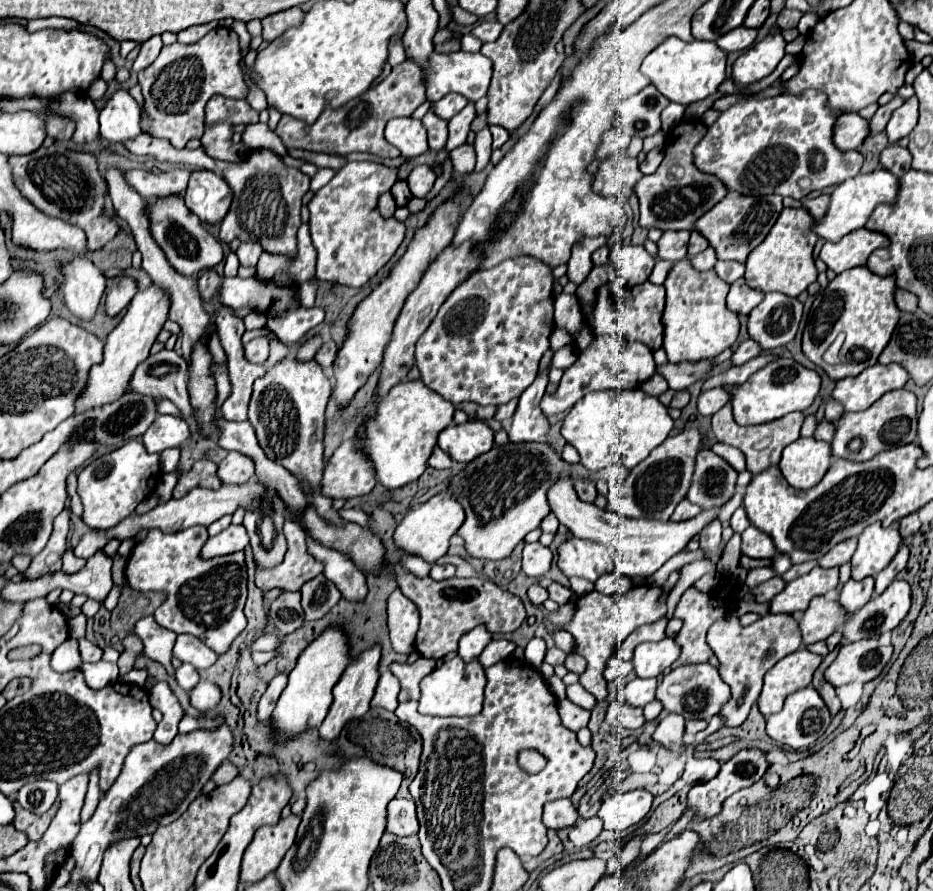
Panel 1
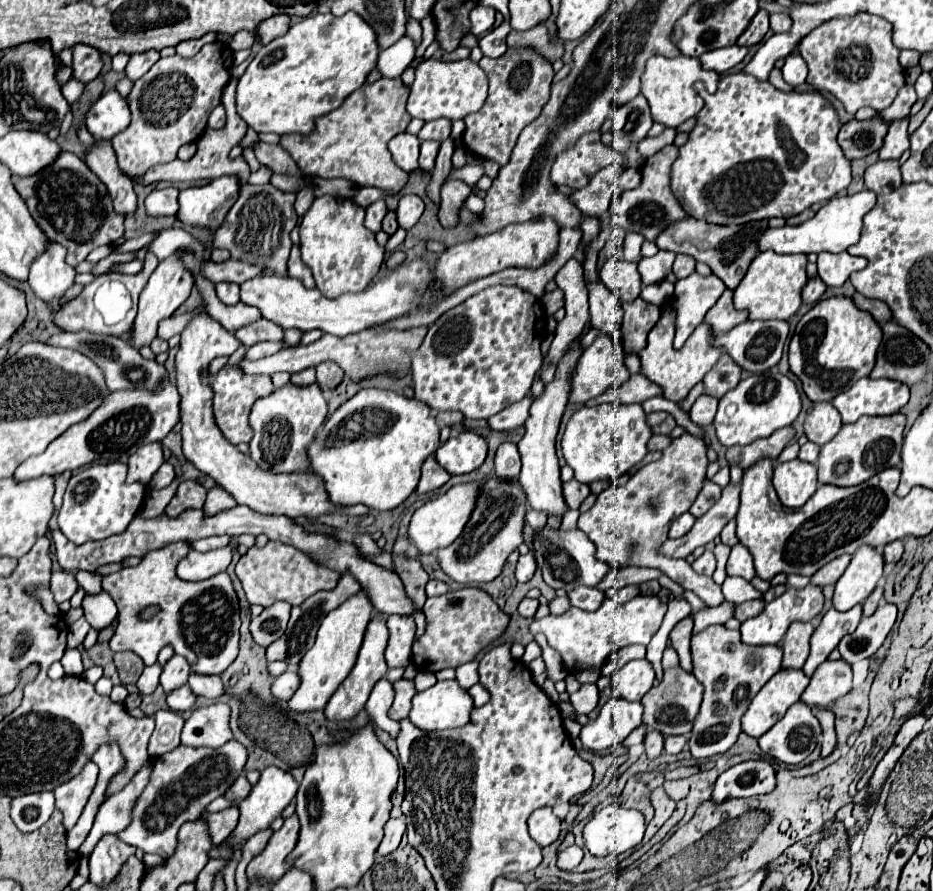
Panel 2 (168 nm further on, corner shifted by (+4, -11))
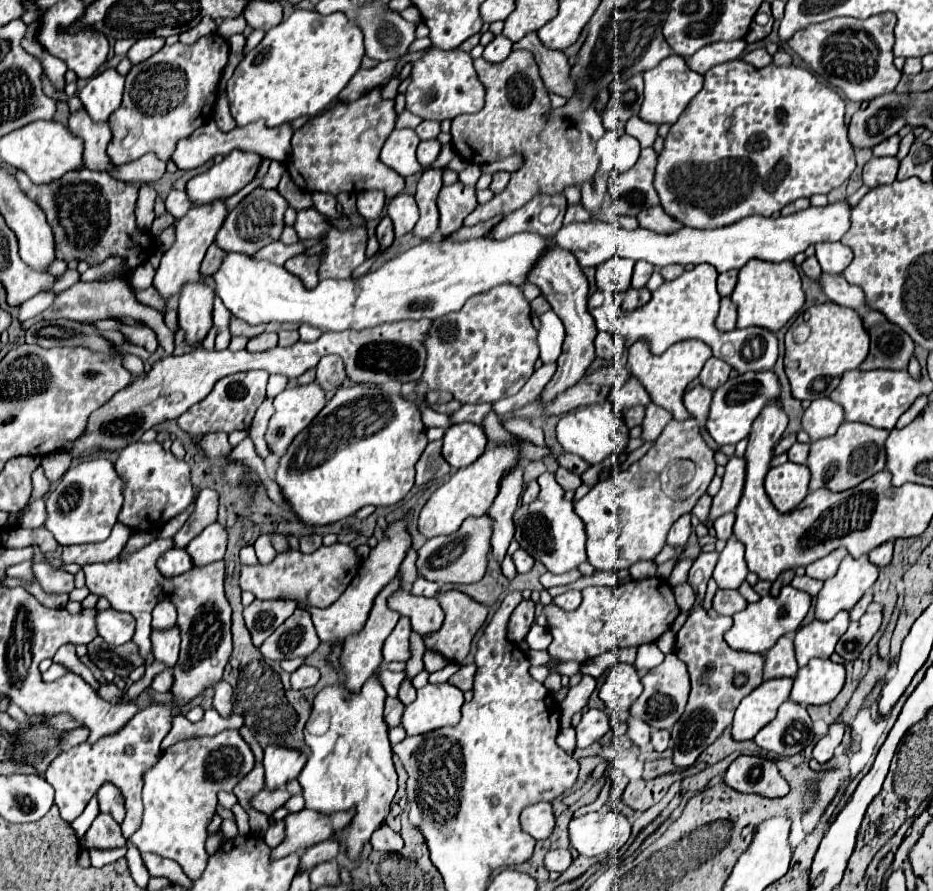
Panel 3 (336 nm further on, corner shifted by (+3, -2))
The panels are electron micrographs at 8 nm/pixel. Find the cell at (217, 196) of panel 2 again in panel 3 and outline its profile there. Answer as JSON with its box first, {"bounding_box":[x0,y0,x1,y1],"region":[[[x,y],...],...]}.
{"bounding_box":[187,150,263,204],"region":[[[233,150],[223,158],[223,162],[213,164],[203,174],[193,176],[187,182],[187,196],[193,200],[193,204],[229,198],[255,178],[261,160],[263,158],[259,154]]]}

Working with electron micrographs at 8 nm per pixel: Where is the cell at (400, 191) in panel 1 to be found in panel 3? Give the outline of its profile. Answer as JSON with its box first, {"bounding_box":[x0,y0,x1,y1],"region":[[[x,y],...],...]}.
{"bounding_box":[377,216,393,252],"region":[[[387,216],[377,226],[377,240],[379,240],[379,250],[381,252],[387,250],[391,246],[391,242],[393,242],[393,224],[391,224],[391,220]]]}

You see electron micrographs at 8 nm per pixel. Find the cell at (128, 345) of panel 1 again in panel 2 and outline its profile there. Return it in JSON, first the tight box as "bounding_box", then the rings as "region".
{"bounding_box":[126,255,194,349],"region":[[[176,255],[164,259],[158,263],[158,267],[154,269],[154,273],[150,275],[150,281],[146,283],[146,287],[140,293],[140,307],[138,307],[138,315],[136,321],[130,329],[130,337],[126,339],[126,343],[132,349],[140,349],[140,347],[148,347],[152,343],[152,339],[158,337],[158,323],[162,319],[172,317],[172,313],[188,299],[190,289],[194,285],[194,277],[192,273],[188,273],[188,269],[184,269],[184,265],[178,261]]]}

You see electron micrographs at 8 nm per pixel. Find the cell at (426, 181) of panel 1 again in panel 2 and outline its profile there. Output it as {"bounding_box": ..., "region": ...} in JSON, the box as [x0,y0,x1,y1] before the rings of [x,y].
{"bounding_box":[396,193,424,229],"region":[[[412,193],[410,195],[402,195],[400,197],[400,205],[396,209],[400,227],[410,229],[420,219],[422,211],[424,211],[424,201],[418,195],[412,195]]]}

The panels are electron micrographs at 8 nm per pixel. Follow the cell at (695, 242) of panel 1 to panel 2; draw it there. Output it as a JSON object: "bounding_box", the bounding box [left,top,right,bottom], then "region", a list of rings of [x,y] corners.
{"bounding_box":[672,255,696,279],"region":[[[678,255],[676,261],[674,261],[672,271],[676,273],[678,279],[684,279],[684,277],[688,277],[696,271],[696,261],[690,255]]]}

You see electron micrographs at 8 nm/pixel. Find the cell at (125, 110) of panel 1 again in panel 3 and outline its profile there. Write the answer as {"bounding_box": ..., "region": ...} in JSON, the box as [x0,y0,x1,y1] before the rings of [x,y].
{"bounding_box":[79,68,123,122],"region":[[[107,68],[87,80],[79,92],[89,116],[97,122],[107,122],[107,118],[117,110],[123,96],[123,76],[115,68]]]}

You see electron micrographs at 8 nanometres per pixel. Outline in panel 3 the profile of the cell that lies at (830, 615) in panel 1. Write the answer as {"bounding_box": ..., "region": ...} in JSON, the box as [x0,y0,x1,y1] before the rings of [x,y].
{"bounding_box":[763,636,797,680],"region":[[[783,636],[783,640],[777,642],[765,654],[763,680],[793,678],[795,674],[797,674],[797,662],[795,662],[795,652],[793,652],[793,640],[791,640],[791,636]]]}

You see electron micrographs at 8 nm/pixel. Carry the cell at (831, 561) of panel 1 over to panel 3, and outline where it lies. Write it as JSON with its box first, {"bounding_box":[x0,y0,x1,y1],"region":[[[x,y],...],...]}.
{"bounding_box":[807,548,847,580],"region":[[[837,548],[833,550],[829,556],[821,558],[819,562],[813,562],[807,566],[807,576],[809,578],[815,578],[815,580],[827,580],[831,576],[837,574],[837,568],[841,564],[841,560],[847,556],[845,548]]]}

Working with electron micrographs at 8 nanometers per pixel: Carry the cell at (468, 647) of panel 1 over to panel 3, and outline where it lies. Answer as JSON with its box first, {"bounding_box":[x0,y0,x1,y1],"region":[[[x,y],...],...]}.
{"bounding_box":[449,664,475,692],"region":[[[469,664],[469,666],[461,666],[451,678],[449,678],[449,684],[457,686],[459,690],[467,692],[473,688],[473,672],[475,672],[475,666]]]}

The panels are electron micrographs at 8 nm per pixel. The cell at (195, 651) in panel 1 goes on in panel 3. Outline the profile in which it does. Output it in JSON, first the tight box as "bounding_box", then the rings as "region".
{"bounding_box":[213,680,233,718],"region":[[[221,680],[221,682],[217,682],[217,686],[213,686],[213,690],[215,690],[213,708],[215,708],[223,718],[231,716],[231,714],[233,714],[233,688]]]}

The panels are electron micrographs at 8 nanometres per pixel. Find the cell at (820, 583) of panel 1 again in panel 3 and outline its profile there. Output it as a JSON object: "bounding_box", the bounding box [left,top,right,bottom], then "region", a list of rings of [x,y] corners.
{"bounding_box":[725,586,811,654],"region":[[[783,586],[777,598],[763,596],[759,602],[749,604],[743,612],[733,614],[733,626],[725,632],[725,642],[731,650],[737,652],[751,652],[751,654],[765,654],[781,636],[795,632],[805,614],[811,608],[811,596],[807,592],[795,590],[793,586]]]}

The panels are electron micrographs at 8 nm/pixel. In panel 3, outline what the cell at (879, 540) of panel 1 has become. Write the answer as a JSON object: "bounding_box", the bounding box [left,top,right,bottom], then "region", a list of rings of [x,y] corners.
{"bounding_box":[815,556,879,622],"region":[[[845,556],[839,566],[839,572],[833,578],[825,580],[823,588],[817,594],[815,618],[827,622],[837,612],[851,610],[865,594],[865,590],[873,586],[877,574],[879,568],[875,564],[869,564],[867,556],[861,558]]]}

